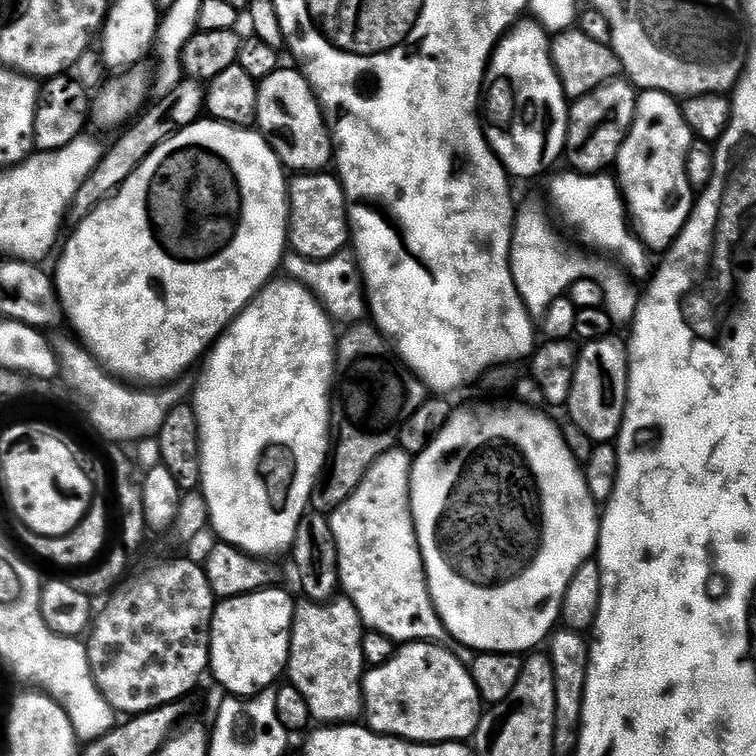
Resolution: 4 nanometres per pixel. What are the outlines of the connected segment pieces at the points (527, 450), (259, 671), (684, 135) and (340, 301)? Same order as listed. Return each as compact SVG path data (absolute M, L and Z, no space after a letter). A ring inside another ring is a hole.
M519 402L512 404L476 404L473 408L457 407L446 426L426 446L426 450L415 457L412 466L412 520L416 523L416 537L420 543L420 553L424 559L424 573L428 575L428 593L444 629L448 631L453 641L465 644L468 648L476 648L482 652L515 652L517 654L536 650L540 643L551 637L562 616L564 595L574 578L576 569L584 565L597 551L600 538L600 520L598 519L598 504L592 499L586 486L584 469L581 461L576 461L574 453L568 449L560 428L545 413L533 408L526 408ZM524 488L532 488L532 496L528 496L528 504L524 504ZM504 552L524 552L524 556L512 556L512 564L508 564L508 556Z
M280 586L261 588L245 596L229 596L217 603L212 616L210 672L216 675L225 693L236 698L253 698L271 689L285 675L295 615L294 600Z
M645 90L637 95L636 117L632 129L622 142L620 153L616 155L614 172L618 177L631 223L645 249L653 253L667 253L673 241L671 235L659 240L656 232L665 228L671 234L679 233L692 216L694 189L686 178L686 158L693 143L692 131L677 97L665 92Z
M289 251L284 257L282 268L291 279L316 297L317 304L324 309L328 319L337 325L358 324L369 315L370 305L368 290L364 285L364 273L360 271L360 261L351 251L339 252L337 256L325 260L307 260L304 256Z

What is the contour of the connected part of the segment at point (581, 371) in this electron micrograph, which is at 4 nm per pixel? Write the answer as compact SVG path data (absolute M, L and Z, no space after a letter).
M616 338L595 340L593 344L584 344L579 349L566 410L580 427L582 435L589 436L592 442L612 442L619 437L629 400L629 379L628 349L623 343L619 344Z

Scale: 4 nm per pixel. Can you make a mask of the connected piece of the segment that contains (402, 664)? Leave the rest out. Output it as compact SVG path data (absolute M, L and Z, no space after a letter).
M408 642L397 647L382 666L365 671L364 694L370 696L364 696L364 712L366 722L374 722L372 731L380 733L383 728L388 728L388 736L392 736L392 730L398 730L396 739L414 744L468 742L475 737L476 727L482 719L478 686L474 686L469 665L463 664L450 649L443 644Z

